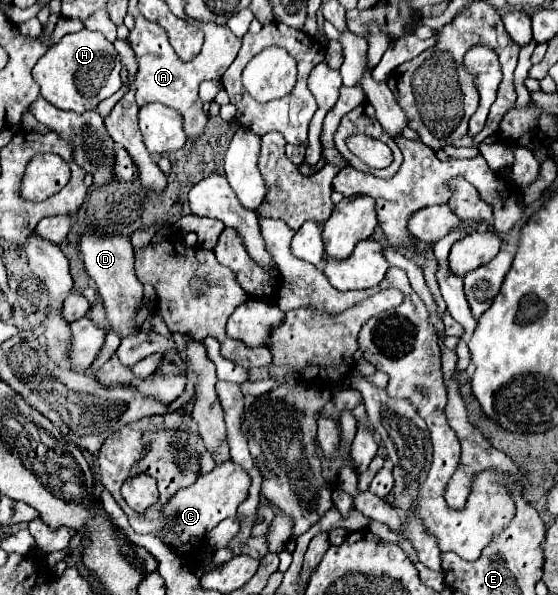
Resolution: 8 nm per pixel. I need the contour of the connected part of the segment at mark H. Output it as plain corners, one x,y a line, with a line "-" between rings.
77,31
65,35
33,67
33,79
41,87
41,97
63,111
85,113
121,89
121,59
111,41
95,31

